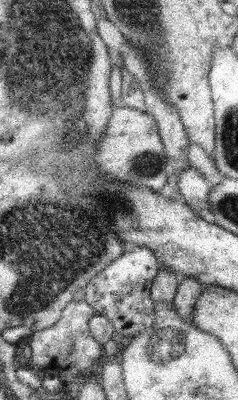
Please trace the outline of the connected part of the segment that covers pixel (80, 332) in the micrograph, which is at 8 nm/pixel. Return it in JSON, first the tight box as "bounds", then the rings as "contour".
{"bounds":[24,300,104,381],"contour":[[[85,300],[70,301],[61,312],[56,324],[32,333],[27,344],[31,348],[31,356],[24,364],[40,367],[46,372],[53,371],[66,381],[85,371],[91,372],[104,355],[101,345],[88,331],[91,316],[93,316],[93,310]]]}

